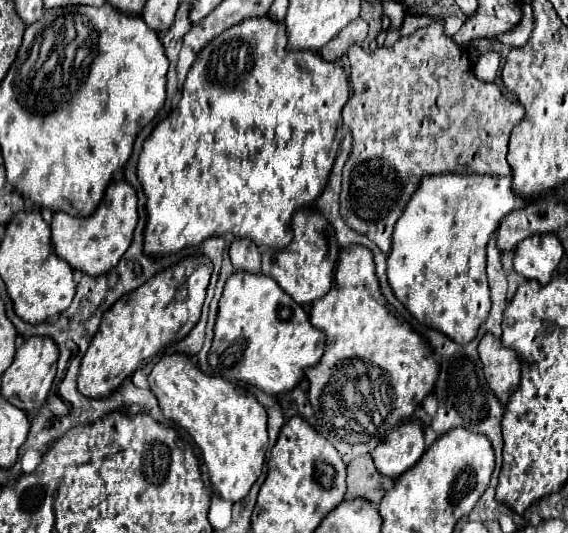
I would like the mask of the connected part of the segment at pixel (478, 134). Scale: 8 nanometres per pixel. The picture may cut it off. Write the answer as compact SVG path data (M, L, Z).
M441 19L425 29L397 39L393 47L383 45L375 51L363 51L355 45L347 57L351 63L351 97L343 107L343 125L351 131L353 143L349 159L343 167L341 217L353 231L367 235L383 253L389 253L393 225L423 175L511 175L511 167L505 159L507 143L513 127L523 121L525 111L519 103L505 99L495 83L483 83L473 75L467 49L443 33Z

